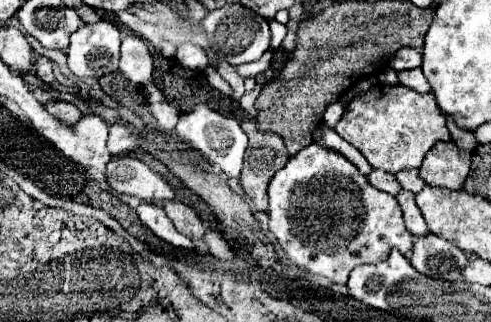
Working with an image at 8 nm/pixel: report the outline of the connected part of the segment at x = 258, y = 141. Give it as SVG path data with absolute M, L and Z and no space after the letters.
M253 130L247 136L249 146L245 152L241 184L253 198L257 210L267 210L267 184L273 174L285 166L289 152L283 144L283 138L275 132Z

